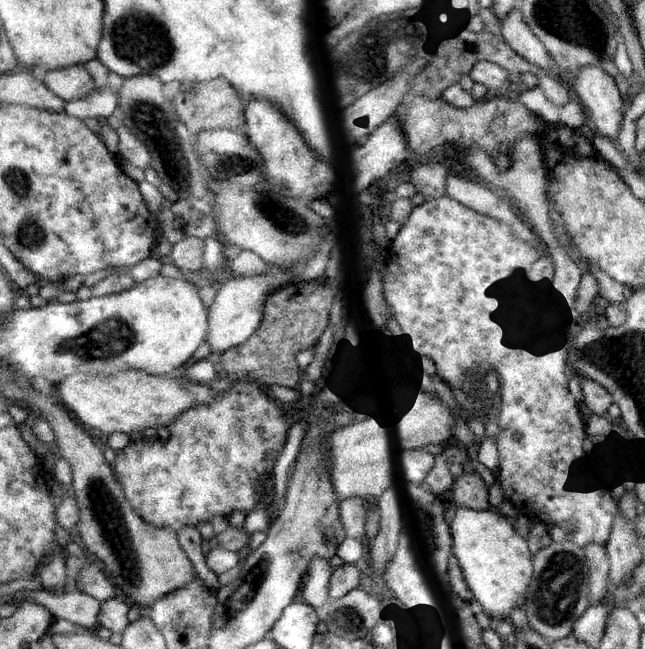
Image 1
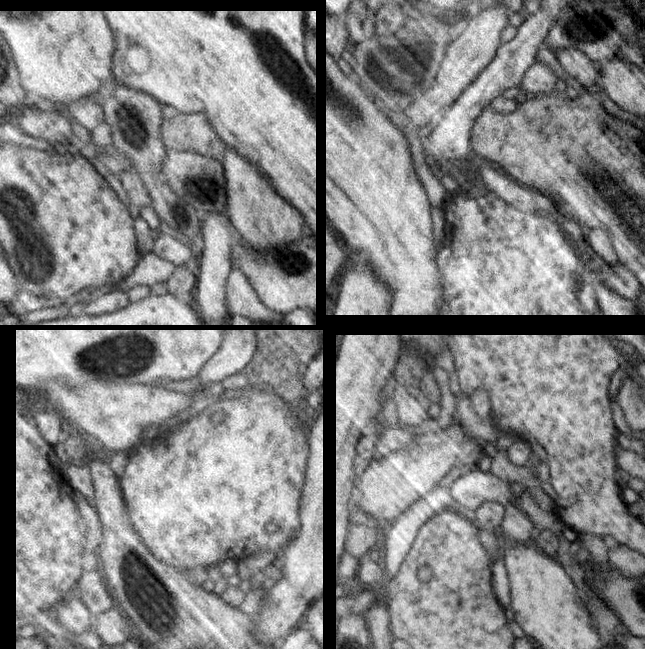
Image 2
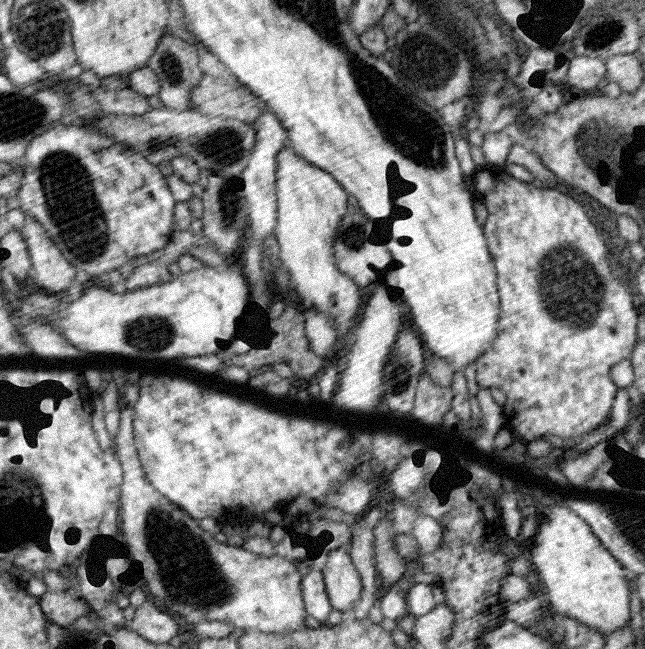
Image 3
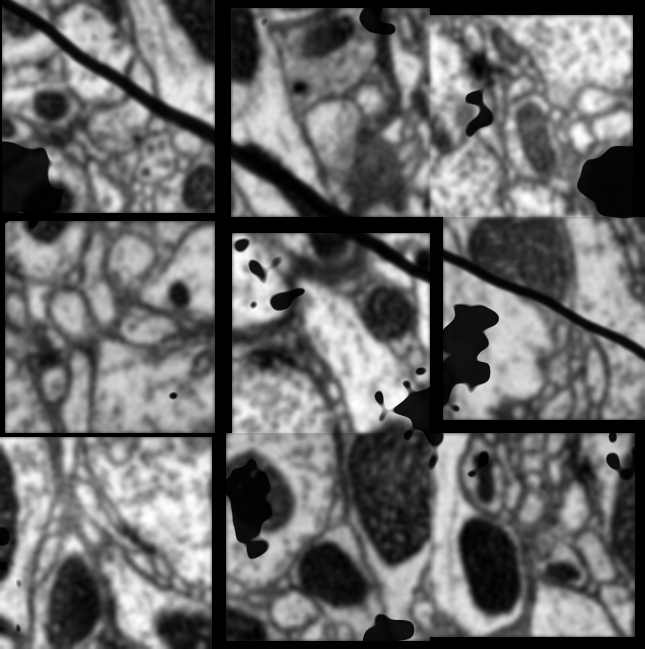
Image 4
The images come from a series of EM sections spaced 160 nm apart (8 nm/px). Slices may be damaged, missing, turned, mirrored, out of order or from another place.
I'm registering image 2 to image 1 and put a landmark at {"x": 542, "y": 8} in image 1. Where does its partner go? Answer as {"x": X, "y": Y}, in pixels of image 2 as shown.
{"x": 579, "y": 15}

